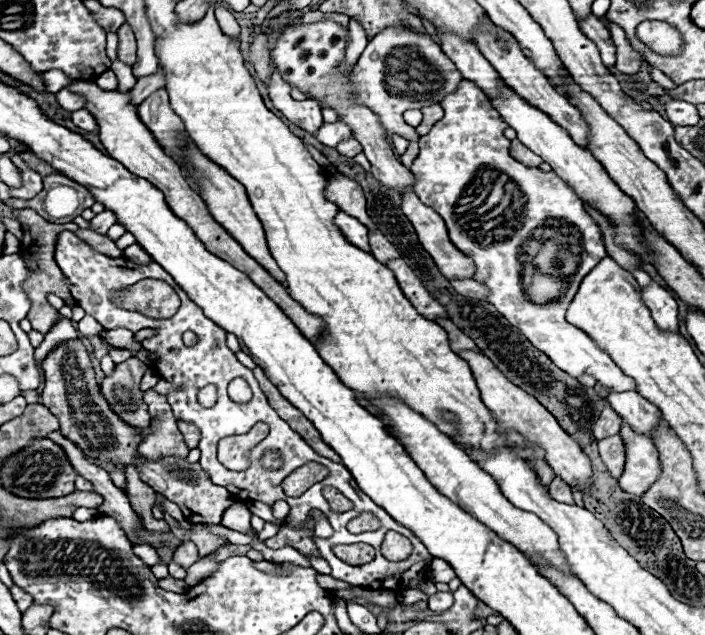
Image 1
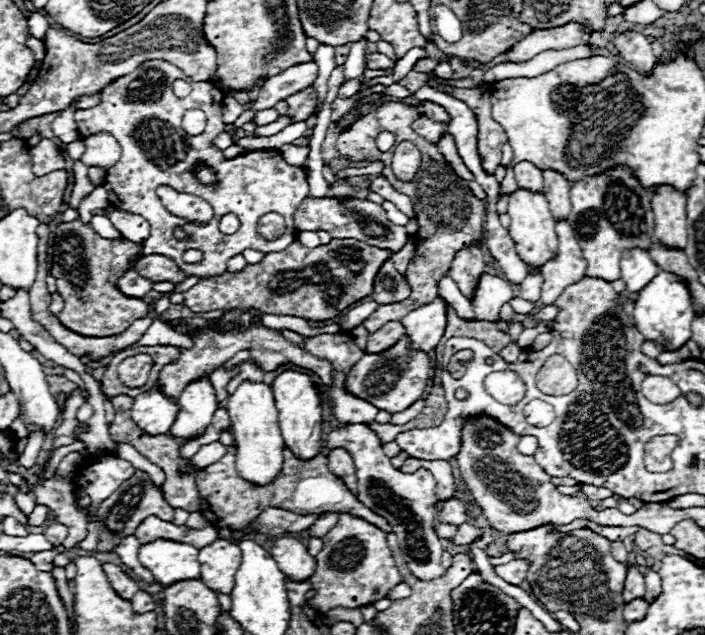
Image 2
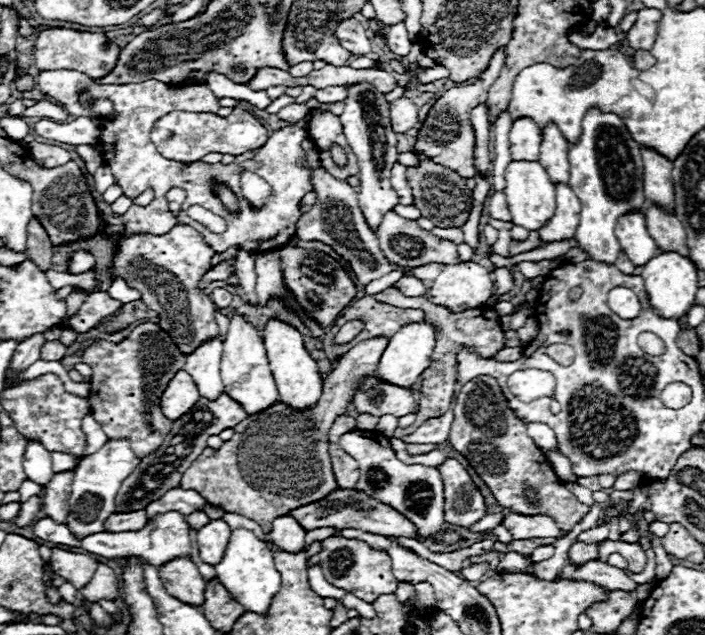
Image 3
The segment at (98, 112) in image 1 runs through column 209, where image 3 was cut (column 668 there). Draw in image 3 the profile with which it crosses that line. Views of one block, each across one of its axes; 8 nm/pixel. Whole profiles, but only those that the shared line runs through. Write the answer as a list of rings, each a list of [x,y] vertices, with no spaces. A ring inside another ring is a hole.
[[[650,204],[646,208],[646,228],[662,252],[674,250],[682,256],[688,256],[686,232],[676,212],[668,212],[662,206]]]

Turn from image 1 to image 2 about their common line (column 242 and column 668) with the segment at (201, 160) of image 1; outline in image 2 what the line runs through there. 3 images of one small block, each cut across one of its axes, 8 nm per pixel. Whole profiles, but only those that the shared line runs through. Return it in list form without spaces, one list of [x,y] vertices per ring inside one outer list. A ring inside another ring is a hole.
[[[660,186],[658,192],[654,192],[652,208],[656,214],[654,240],[668,248],[684,250],[688,244],[686,196],[670,186]]]

